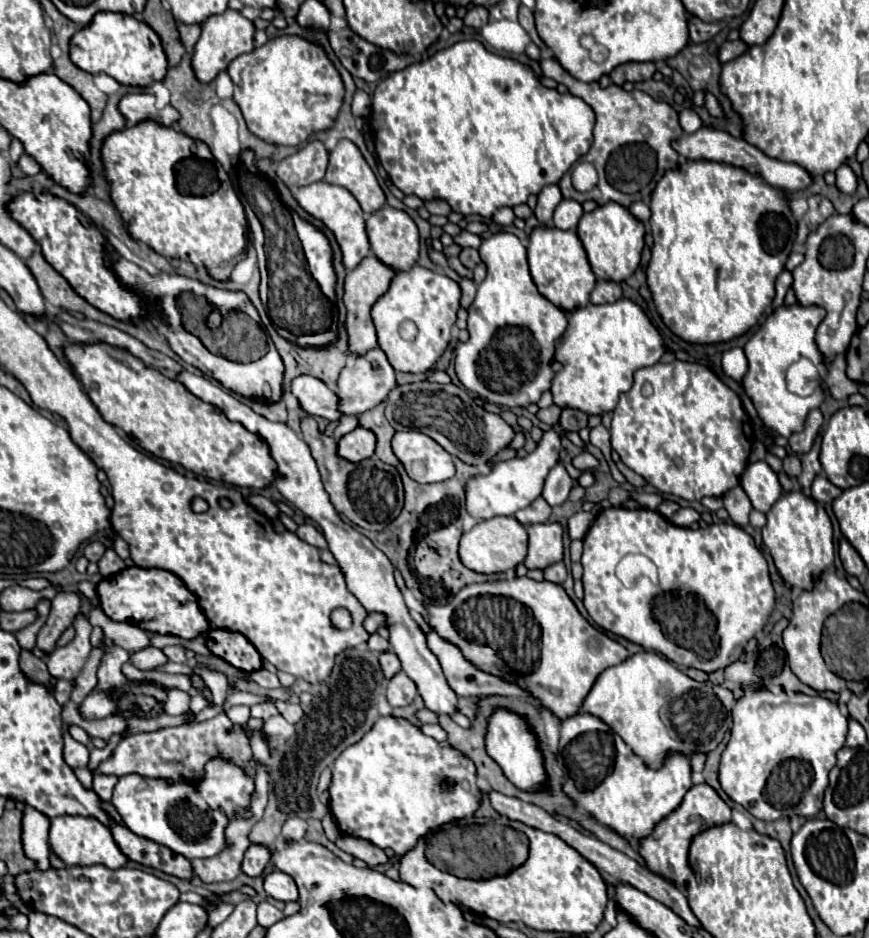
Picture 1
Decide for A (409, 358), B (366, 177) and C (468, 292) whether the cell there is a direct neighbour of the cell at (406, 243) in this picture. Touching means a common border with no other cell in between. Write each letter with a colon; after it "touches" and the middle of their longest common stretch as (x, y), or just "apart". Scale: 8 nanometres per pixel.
A: touches (407, 269)
B: touches (376, 209)
C: apart

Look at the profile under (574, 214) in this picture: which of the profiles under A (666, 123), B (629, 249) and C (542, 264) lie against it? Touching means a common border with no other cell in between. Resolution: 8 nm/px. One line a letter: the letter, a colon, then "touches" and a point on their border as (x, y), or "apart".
A: touches (573, 199)
B: touches (579, 220)
C: touches (562, 229)

